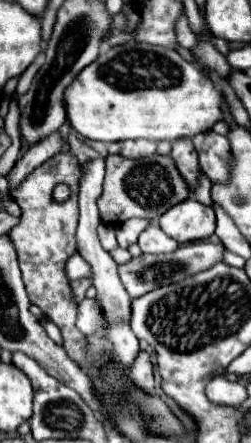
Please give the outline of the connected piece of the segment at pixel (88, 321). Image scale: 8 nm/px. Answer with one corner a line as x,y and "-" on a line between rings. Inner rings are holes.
83,299
77,307
77,329
83,335
89,335
93,331
103,331
103,313
95,299

